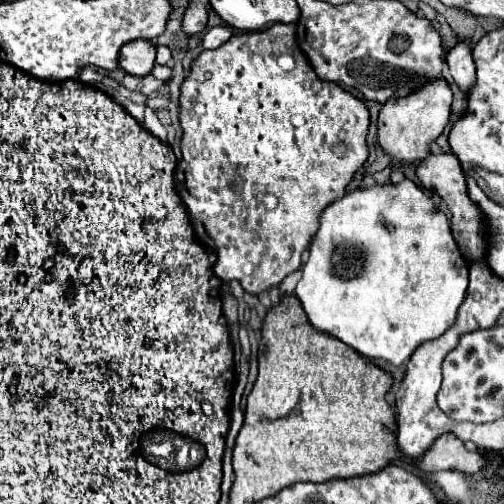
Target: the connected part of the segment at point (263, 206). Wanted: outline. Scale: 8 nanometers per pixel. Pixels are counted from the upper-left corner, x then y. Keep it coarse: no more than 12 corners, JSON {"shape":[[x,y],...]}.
{"shape":[[296,24],[204,50],[174,172],[214,274],[298,270],[366,162]]}

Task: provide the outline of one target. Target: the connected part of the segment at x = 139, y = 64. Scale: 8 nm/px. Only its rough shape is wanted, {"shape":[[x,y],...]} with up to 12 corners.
{"shape":[[134,40],[120,50],[120,68],[148,76],[156,64],[156,46]]}

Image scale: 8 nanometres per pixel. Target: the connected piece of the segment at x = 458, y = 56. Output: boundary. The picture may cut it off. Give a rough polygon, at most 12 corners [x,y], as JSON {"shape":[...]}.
{"shape":[[468,42],[456,44],[446,62],[458,88],[468,94],[476,66]]}

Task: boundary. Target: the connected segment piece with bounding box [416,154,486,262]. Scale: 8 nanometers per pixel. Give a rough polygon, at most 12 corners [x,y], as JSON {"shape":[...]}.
{"shape":[[430,154],[418,180],[452,214],[468,262],[486,258],[484,212],[454,154]]}

